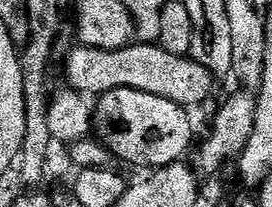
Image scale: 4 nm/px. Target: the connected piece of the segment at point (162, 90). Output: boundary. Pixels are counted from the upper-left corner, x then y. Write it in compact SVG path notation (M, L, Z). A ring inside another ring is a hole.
M142 41L141 46L130 44L118 50L104 50L103 48L91 48L90 46L74 45L74 50L65 58L65 78L72 89L86 96L100 96L112 90L138 90L147 92L151 96L163 96L163 100L171 100L175 104L186 108L194 108L200 102L209 98L215 82L214 74L203 64L199 64L194 58L183 54L172 54L164 50L159 44Z

